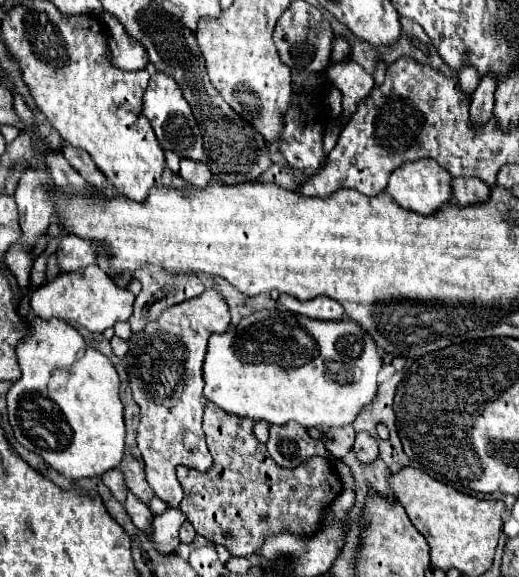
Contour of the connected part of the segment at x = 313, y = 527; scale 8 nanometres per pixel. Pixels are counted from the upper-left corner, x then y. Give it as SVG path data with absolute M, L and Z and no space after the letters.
M204 403L204 421L202 421L208 451L212 455L212 467L208 471L196 471L178 467L178 481L184 489L184 499L180 511L192 523L198 535L208 539L214 545L224 545L234 557L250 557L258 553L270 535L278 533L294 533L298 537L310 537L318 531L322 521L322 509L328 507L342 491L342 483L336 477L334 469L322 461L322 457L312 457L308 463L298 465L296 469L282 469L278 467L254 433L252 433L252 419L234 417L224 413L214 403Z

